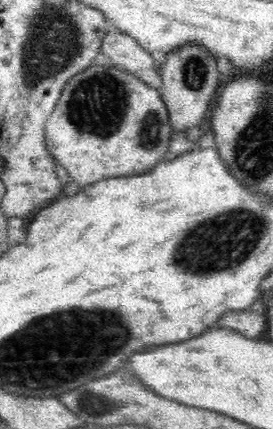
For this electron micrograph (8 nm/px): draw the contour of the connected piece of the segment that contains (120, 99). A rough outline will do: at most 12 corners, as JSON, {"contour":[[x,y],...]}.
{"contour":[[115,66],[65,85],[52,158],[85,188],[151,171],[172,125],[159,89]]}

